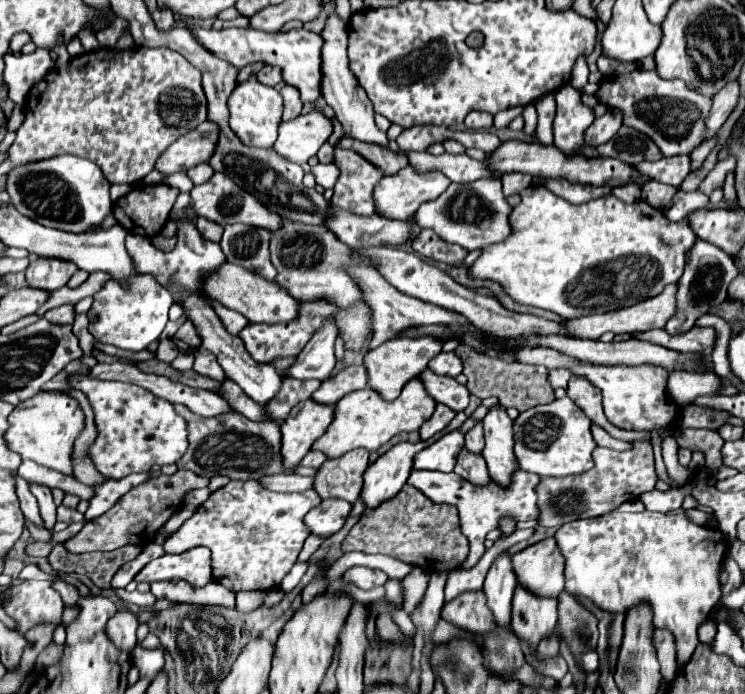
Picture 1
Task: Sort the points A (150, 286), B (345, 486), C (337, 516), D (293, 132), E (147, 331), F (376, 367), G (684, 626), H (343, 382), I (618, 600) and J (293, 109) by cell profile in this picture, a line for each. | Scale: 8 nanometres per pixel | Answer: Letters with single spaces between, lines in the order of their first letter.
A E
B
C
D
F
G I
H
J

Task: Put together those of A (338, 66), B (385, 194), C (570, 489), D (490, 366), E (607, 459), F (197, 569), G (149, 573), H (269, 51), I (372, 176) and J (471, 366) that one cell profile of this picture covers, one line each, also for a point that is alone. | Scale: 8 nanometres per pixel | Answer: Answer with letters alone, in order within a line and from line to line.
A
B
C E
D J
F G
H
I

